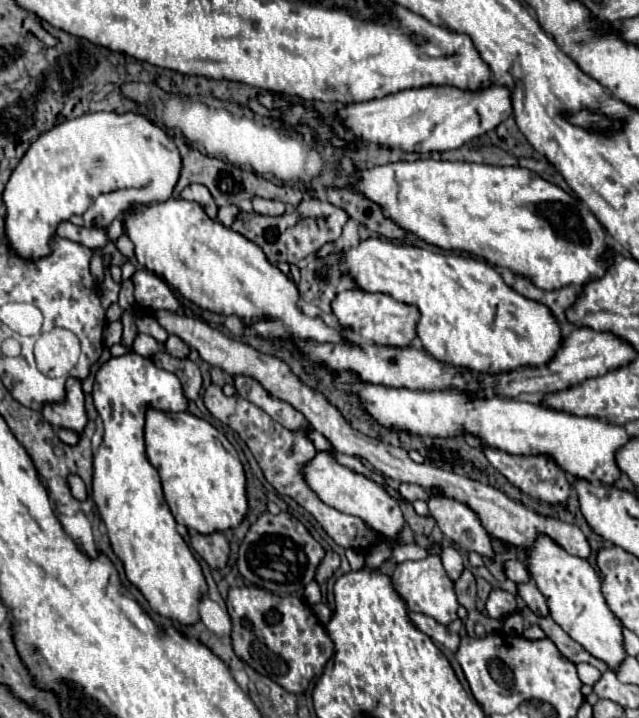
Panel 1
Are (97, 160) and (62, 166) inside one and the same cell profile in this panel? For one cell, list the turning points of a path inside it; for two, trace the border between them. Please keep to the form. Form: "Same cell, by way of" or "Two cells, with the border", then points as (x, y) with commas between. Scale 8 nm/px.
Same cell, by way of (81, 160)

